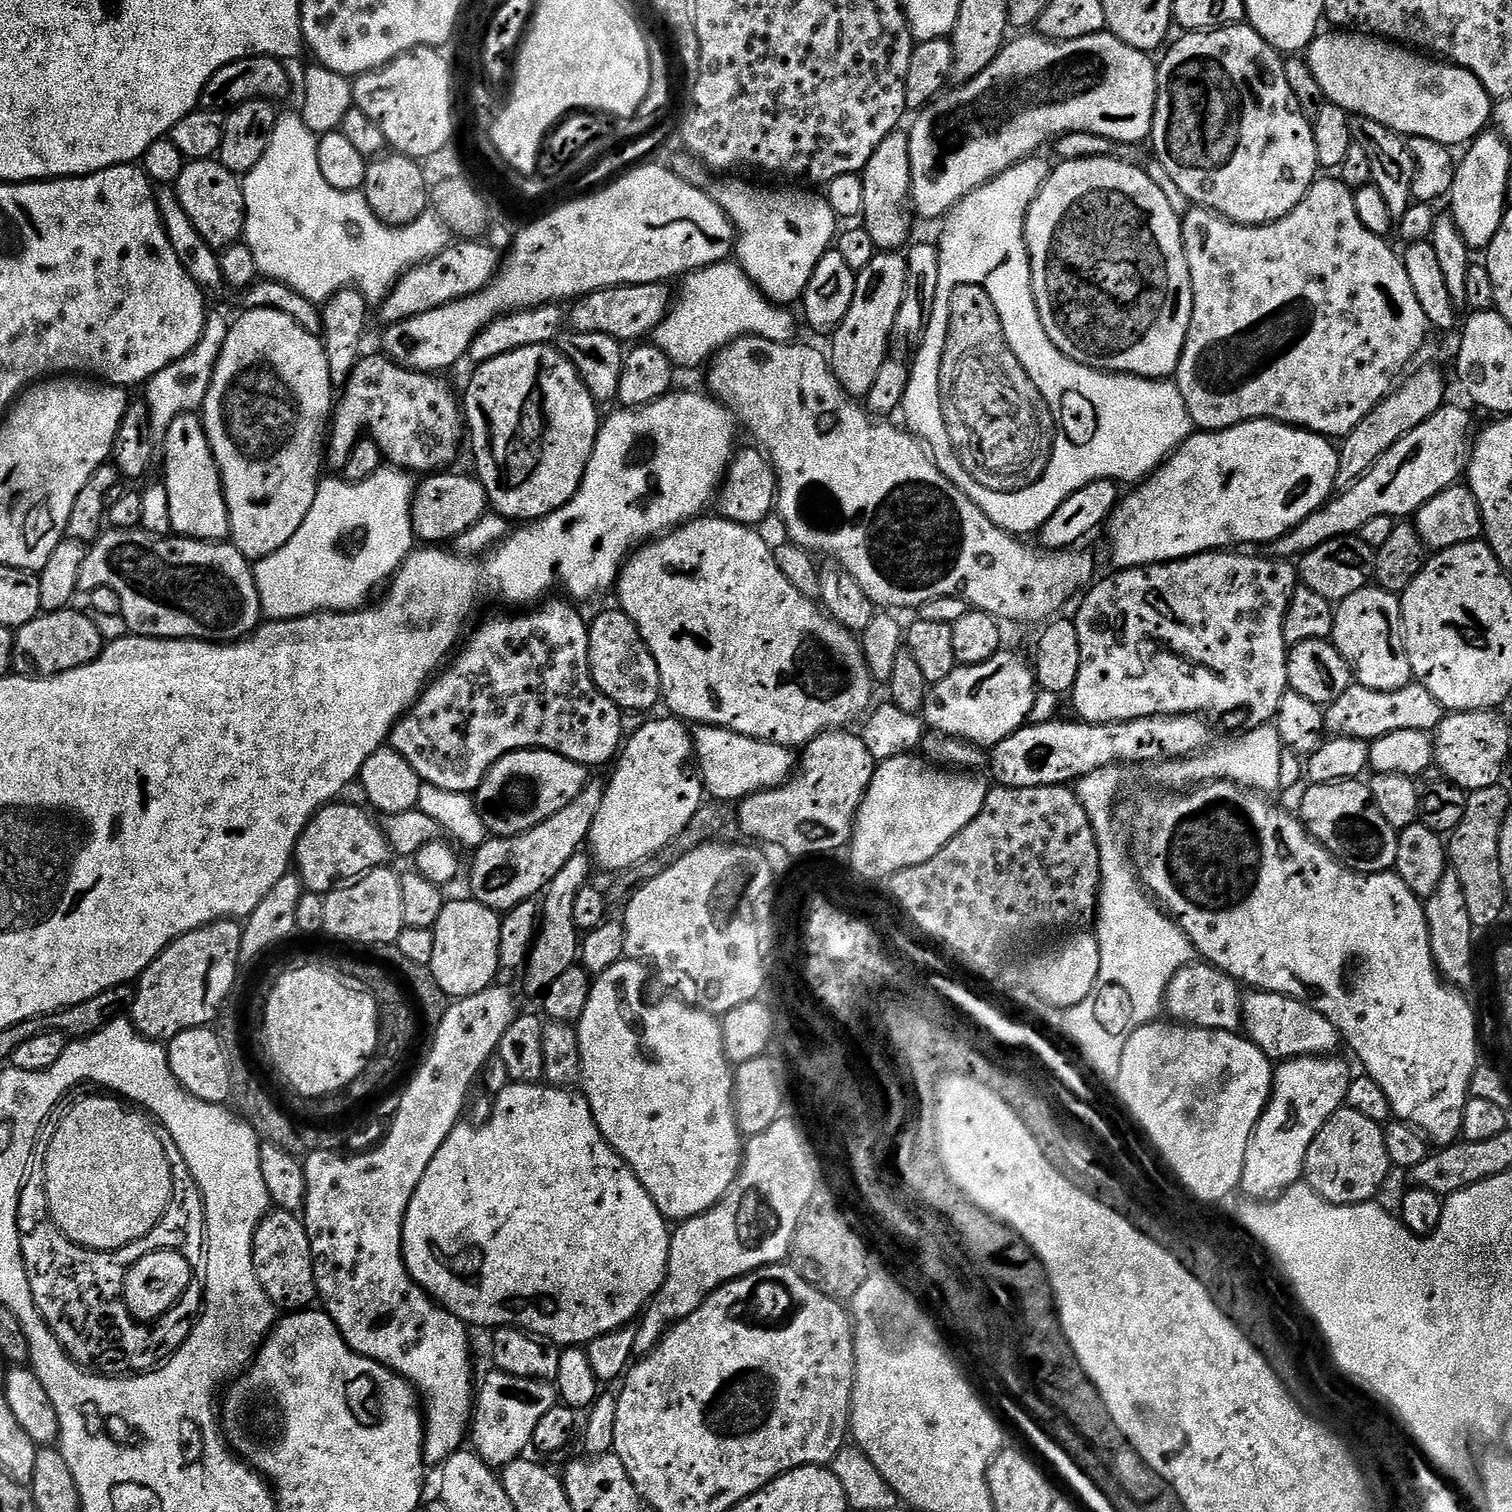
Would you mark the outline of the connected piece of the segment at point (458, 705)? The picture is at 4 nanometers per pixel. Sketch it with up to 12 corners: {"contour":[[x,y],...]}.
{"contour":[[551,600],[471,633],[390,746],[475,793],[506,754],[617,759],[589,621]]}

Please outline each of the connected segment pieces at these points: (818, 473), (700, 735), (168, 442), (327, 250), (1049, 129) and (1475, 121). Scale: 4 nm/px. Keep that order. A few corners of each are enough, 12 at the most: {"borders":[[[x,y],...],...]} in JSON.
{"borders":[[[757,336],[708,388],[787,539],[884,610],[1043,625],[1088,552],[1023,548],[829,357]],[[716,724],[692,732],[705,793],[739,802],[779,788],[793,749]],[[199,415],[162,437],[172,532],[232,535],[224,483]],[[277,115],[246,173],[243,239],[323,305],[379,305],[450,244],[435,214],[390,228],[318,170]],[[1107,30],[1005,43],[910,127],[947,217],[1047,140],[1151,137],[1158,64]],[[1328,30],[1306,59],[1327,103],[1464,146],[1494,100],[1451,62]]]}

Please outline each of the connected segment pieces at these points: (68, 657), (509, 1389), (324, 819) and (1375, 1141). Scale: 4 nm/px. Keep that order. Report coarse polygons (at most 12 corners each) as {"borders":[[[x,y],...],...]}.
{"borders":[[[69,606],[15,629],[11,671],[57,676],[93,664],[105,641]],[[492,1370],[471,1447],[493,1470],[529,1451],[555,1383]],[[356,804],[321,808],[296,843],[309,892],[383,868],[394,853]],[[1343,1107],[1302,1180],[1326,1202],[1375,1201],[1392,1171],[1382,1125]]]}

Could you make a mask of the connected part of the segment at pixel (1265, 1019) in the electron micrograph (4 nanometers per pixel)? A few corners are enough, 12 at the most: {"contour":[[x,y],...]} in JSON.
{"contour":[[1249,991],[1243,1035],[1273,1062],[1327,1056],[1340,1031],[1318,1010]]}

